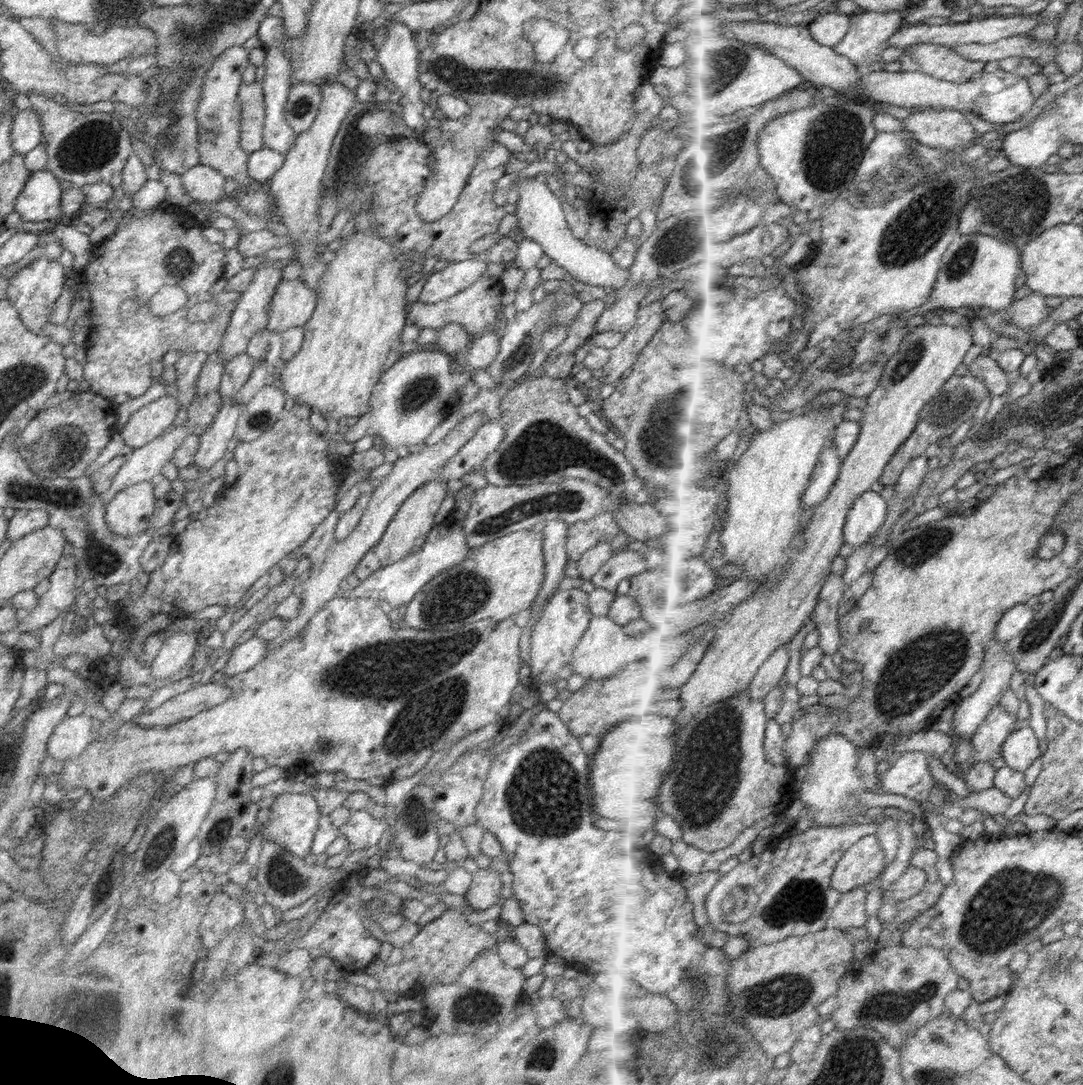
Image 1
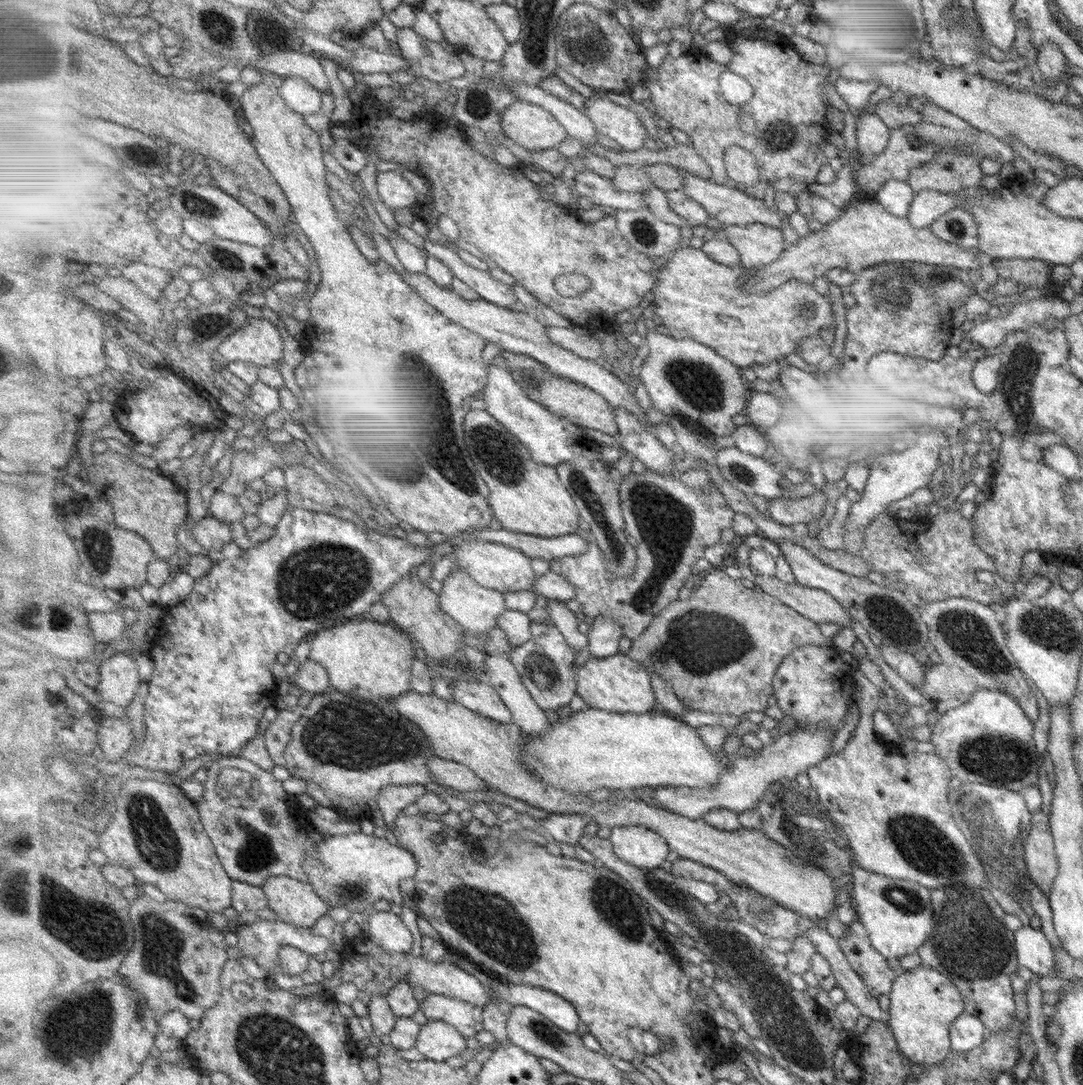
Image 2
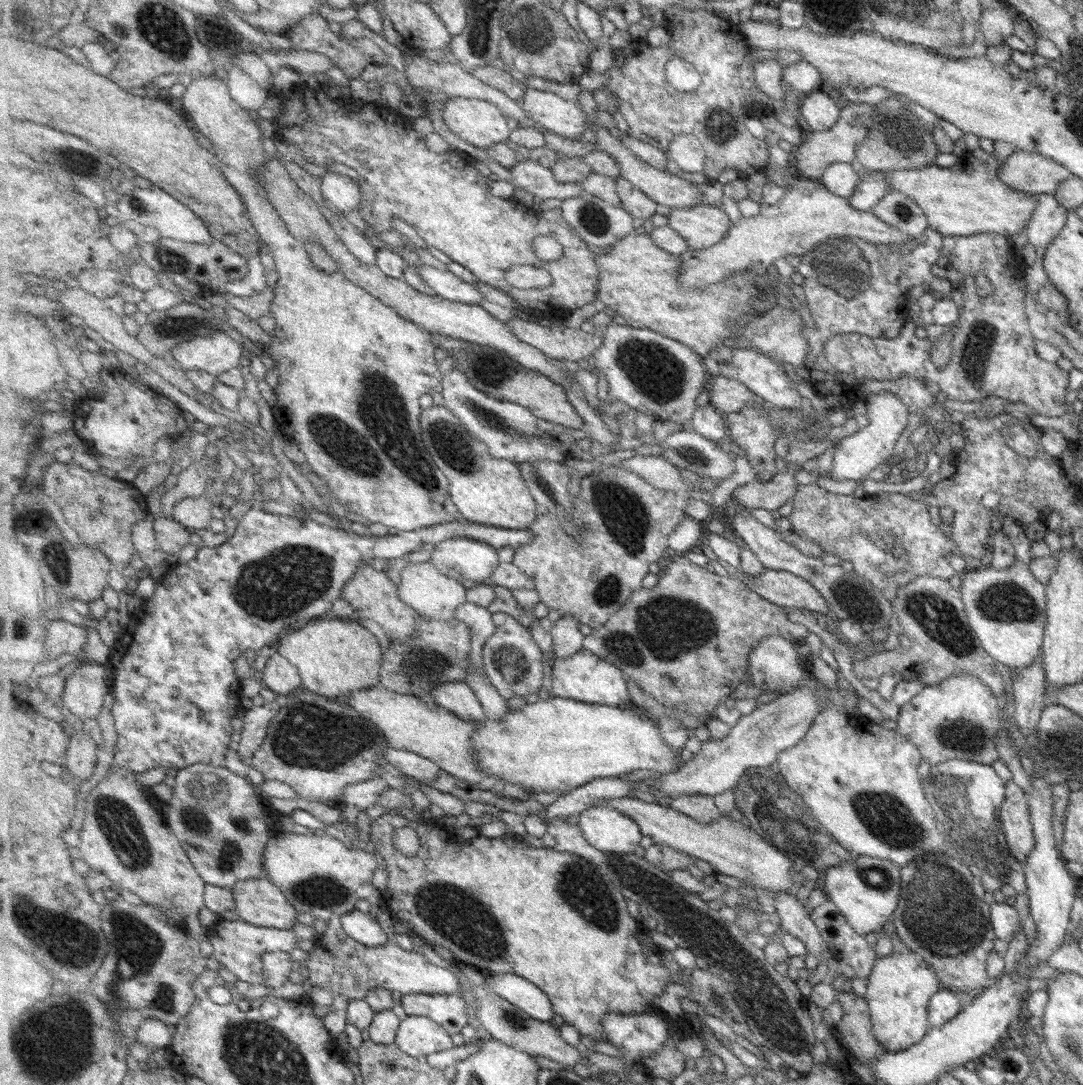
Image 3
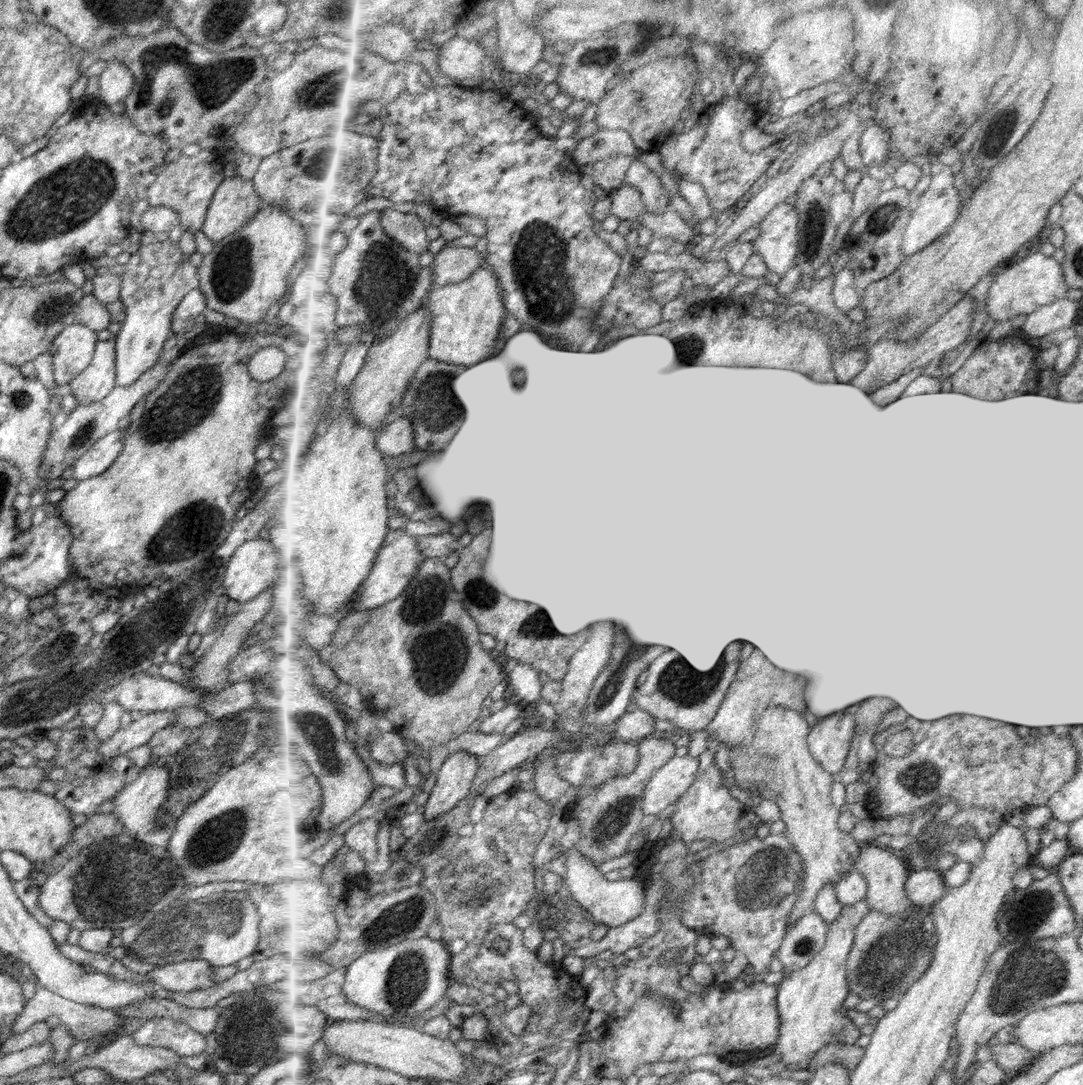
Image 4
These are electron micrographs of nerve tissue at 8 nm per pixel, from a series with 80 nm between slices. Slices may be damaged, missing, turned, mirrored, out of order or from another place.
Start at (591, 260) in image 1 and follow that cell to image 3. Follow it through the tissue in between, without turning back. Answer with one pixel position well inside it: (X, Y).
(855, 457)

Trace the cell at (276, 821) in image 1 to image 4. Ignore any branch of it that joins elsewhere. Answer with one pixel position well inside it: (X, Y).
(777, 245)

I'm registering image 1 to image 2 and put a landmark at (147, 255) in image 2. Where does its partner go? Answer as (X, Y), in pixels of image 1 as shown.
(197, 913)

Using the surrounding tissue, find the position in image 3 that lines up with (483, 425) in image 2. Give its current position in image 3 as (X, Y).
(440, 420)

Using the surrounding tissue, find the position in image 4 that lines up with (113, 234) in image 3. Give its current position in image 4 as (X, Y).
(917, 165)

